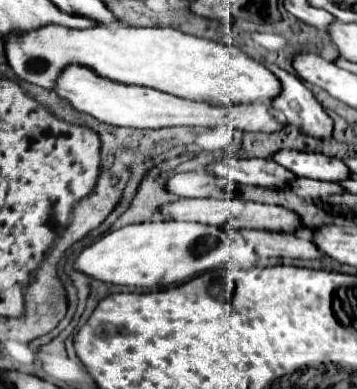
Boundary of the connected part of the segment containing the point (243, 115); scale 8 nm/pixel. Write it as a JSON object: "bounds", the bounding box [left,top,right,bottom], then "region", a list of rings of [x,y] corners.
{"bounds":[55,65,283,133],"region":[[[69,65],[59,75],[59,85],[55,85],[55,93],[63,99],[67,99],[77,111],[93,115],[95,119],[115,125],[115,127],[141,127],[141,129],[163,129],[163,127],[177,127],[177,125],[189,125],[189,127],[219,127],[227,125],[231,129],[249,131],[249,133],[275,133],[283,129],[283,123],[277,121],[269,113],[267,101],[255,101],[255,103],[239,103],[239,105],[207,105],[199,101],[181,99],[163,91],[147,89],[147,87],[133,87],[133,85],[119,85],[111,83],[91,69],[85,69],[81,65]]]}

